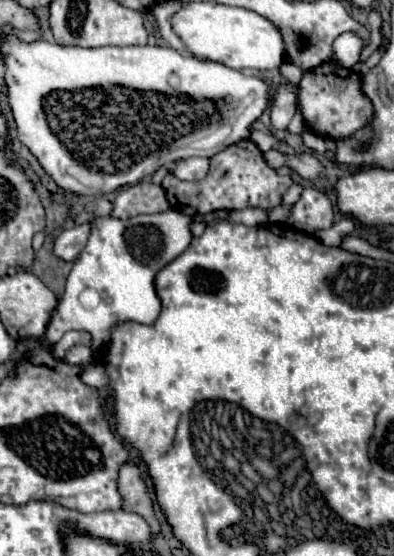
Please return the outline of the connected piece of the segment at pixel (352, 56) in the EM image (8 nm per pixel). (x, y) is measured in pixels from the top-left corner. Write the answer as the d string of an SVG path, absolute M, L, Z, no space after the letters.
M346 32L334 40L334 56L330 60L338 62L344 68L352 68L352 64L358 60L362 50L362 42L356 34Z

